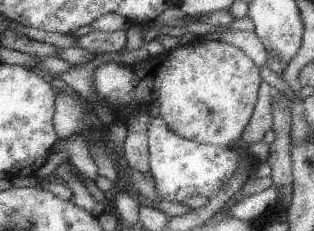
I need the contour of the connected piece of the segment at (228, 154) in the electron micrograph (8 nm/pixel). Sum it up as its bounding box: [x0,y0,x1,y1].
[148,114,261,204]

